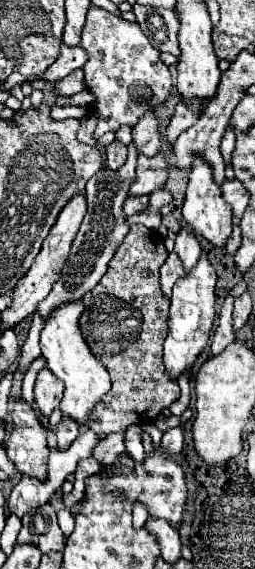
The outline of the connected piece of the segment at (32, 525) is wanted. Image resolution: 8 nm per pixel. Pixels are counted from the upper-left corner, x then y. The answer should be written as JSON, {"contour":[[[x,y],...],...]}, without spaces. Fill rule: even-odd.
{"contour":[[[26,513],[22,517],[18,543],[32,543],[42,553],[62,551],[66,539],[56,523],[56,513]]]}

